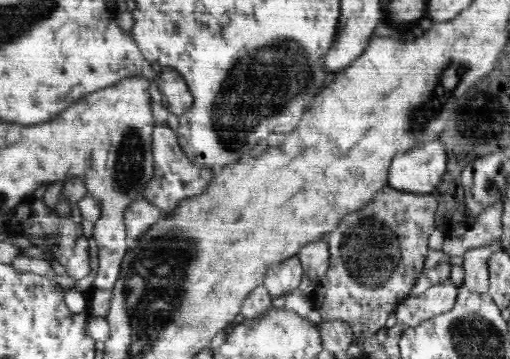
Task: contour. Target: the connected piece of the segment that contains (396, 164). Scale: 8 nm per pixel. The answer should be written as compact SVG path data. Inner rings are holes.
M440 139L418 144L392 159L387 185L403 192L433 194L445 177L447 161L446 147Z

